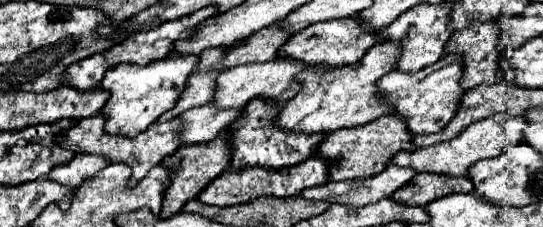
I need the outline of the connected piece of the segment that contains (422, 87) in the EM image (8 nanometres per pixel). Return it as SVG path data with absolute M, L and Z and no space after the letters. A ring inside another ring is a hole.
M444 55L440 61L416 73L390 71L380 79L378 87L380 93L386 97L386 101L394 105L394 113L406 119L408 129L414 135L422 135L442 131L442 127L446 127L448 121L452 121L452 117L456 115L466 91L462 87L462 75L464 75L464 59L460 59L460 55Z

